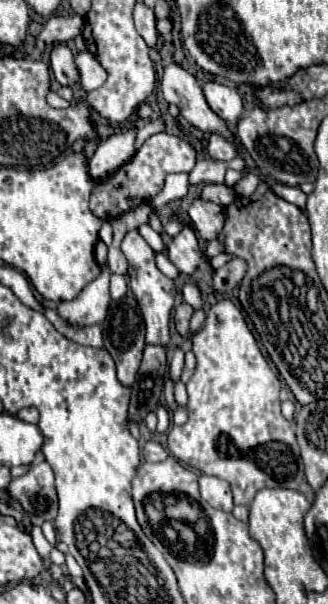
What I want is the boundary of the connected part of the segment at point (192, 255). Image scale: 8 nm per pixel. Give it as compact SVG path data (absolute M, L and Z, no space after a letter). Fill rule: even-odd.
M184 228L170 244L168 258L182 274L194 274L202 262L202 250L192 228Z

